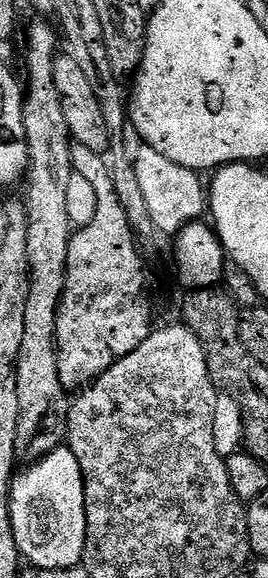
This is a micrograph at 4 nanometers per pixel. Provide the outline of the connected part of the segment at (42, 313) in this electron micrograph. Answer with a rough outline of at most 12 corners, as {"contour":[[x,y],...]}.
{"contour":[[56,25],[27,28],[23,462],[67,439],[57,310],[73,235],[69,126],[53,78]]}

